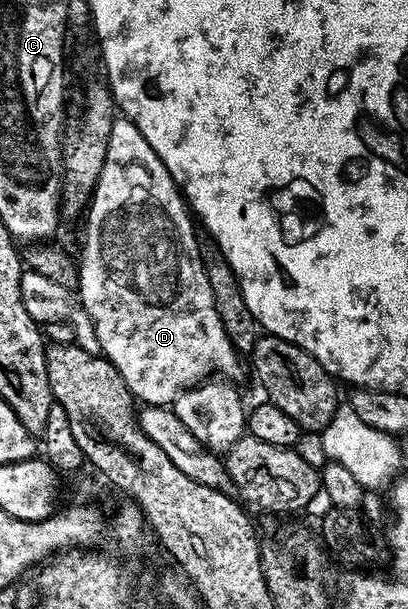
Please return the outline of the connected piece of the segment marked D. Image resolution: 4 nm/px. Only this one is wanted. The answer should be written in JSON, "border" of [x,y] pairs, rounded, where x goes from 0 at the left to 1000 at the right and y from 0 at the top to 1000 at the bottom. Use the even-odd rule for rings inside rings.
{"border":[[[279,195],[272,220],[262,227],[262,253],[252,259],[252,279],[238,294],[235,309],[228,310],[206,361],[208,402],[201,404],[199,424],[194,422],[196,453],[189,466],[194,491],[233,535],[233,548],[243,555],[243,568],[248,570],[245,583],[255,585],[260,591],[270,591],[282,601],[282,608],[292,608],[301,627],[316,635],[316,644],[328,654],[348,665],[400,663],[414,667],[444,642],[473,635],[475,631],[495,629],[525,614],[539,614],[551,621],[574,621],[571,617],[588,614],[593,586],[576,575],[566,555],[556,555],[556,542],[547,542],[547,529],[537,529],[537,509],[527,509],[527,489],[517,489],[517,463],[507,463],[507,450],[498,443],[498,430],[488,424],[485,383],[473,381],[475,363],[468,360],[458,330],[444,310],[434,307],[434,300],[419,292],[409,273],[400,273],[390,253],[380,253],[380,246],[370,246],[360,227],[350,227],[350,220],[341,220],[341,213],[316,197]]]}

